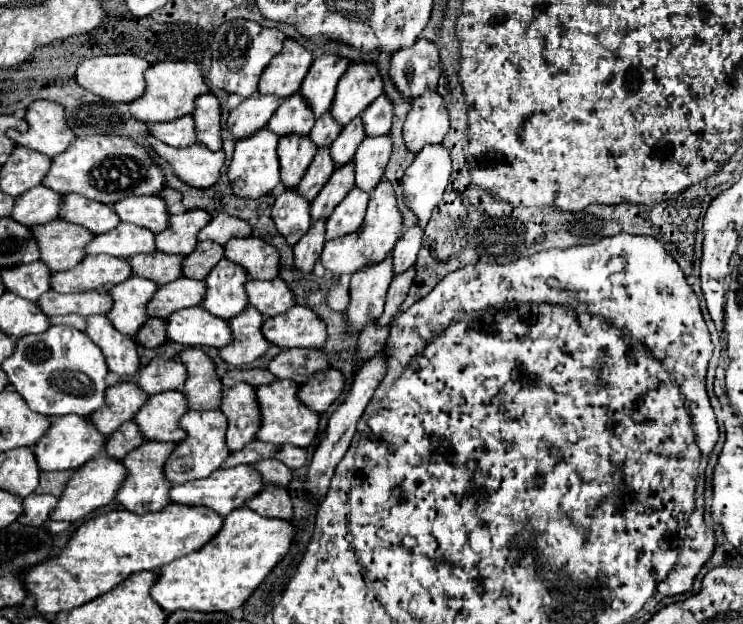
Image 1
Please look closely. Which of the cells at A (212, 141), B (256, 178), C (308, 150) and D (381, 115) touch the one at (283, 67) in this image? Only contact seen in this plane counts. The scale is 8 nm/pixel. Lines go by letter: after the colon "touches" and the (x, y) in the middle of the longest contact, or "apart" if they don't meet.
A: apart
B: apart
C: apart
D: apart

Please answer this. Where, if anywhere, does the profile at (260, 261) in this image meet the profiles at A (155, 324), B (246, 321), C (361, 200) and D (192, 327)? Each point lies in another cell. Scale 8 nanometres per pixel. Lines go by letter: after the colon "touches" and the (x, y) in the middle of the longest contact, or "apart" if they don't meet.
A: apart
B: apart
C: apart
D: apart

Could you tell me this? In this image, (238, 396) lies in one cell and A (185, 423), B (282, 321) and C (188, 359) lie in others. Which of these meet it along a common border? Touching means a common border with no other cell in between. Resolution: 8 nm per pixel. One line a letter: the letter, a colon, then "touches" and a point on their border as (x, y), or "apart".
A: touches (226, 430)
B: apart
C: touches (220, 397)

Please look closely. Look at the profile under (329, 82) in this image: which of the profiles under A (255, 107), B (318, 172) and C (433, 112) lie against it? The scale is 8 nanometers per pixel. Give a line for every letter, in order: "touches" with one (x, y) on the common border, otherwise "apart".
A: apart
B: apart
C: apart

